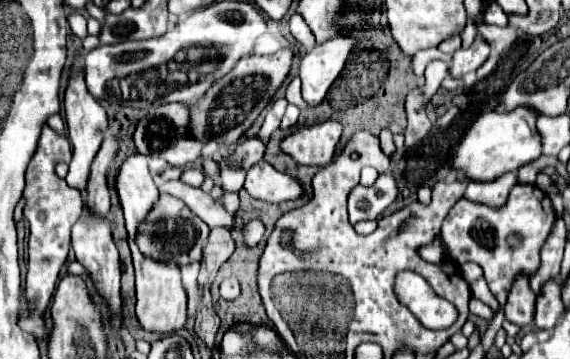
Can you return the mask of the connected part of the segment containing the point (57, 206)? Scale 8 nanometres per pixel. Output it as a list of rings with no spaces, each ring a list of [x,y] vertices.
[[[44,125],[40,141],[38,141],[38,151],[26,169],[24,217],[30,223],[30,239],[28,239],[28,273],[26,273],[24,291],[28,299],[42,299],[42,301],[38,301],[32,311],[24,311],[20,319],[20,327],[32,333],[38,343],[50,339],[50,331],[46,329],[46,323],[44,323],[44,313],[56,289],[60,269],[68,257],[72,223],[80,219],[82,209],[84,209],[82,193],[76,191],[74,187],[68,187],[68,183],[56,175],[56,165],[68,163],[70,157],[72,157],[72,147],[66,135],[60,135],[52,131],[48,125]]]

